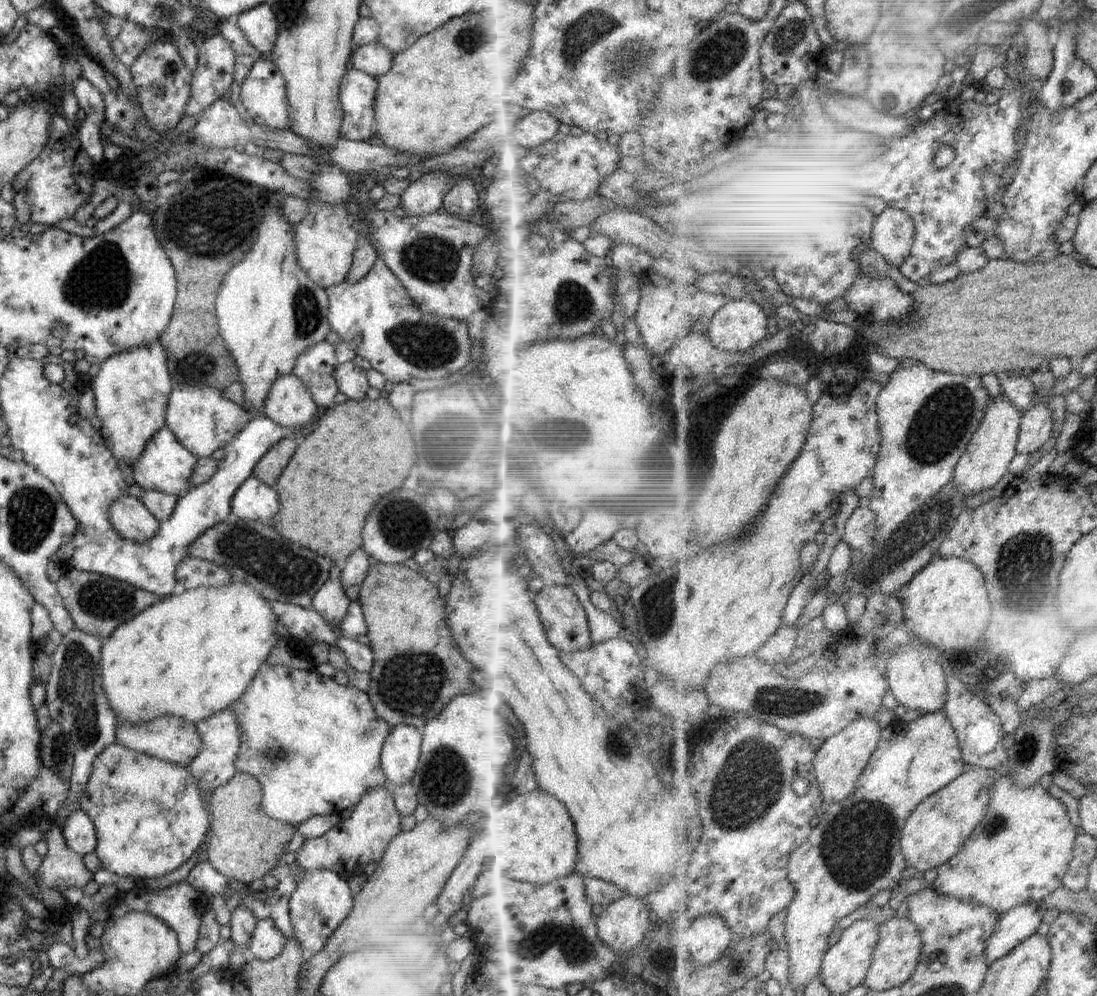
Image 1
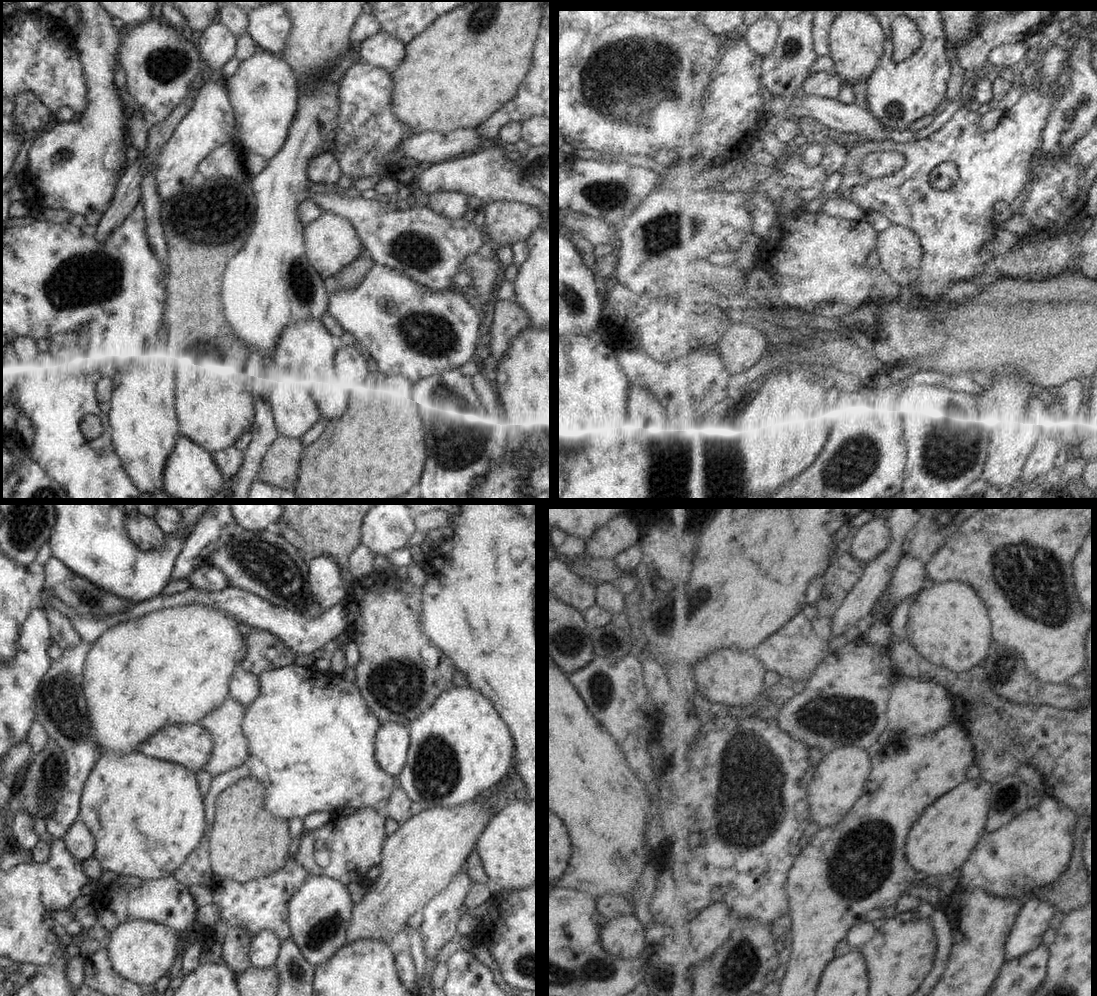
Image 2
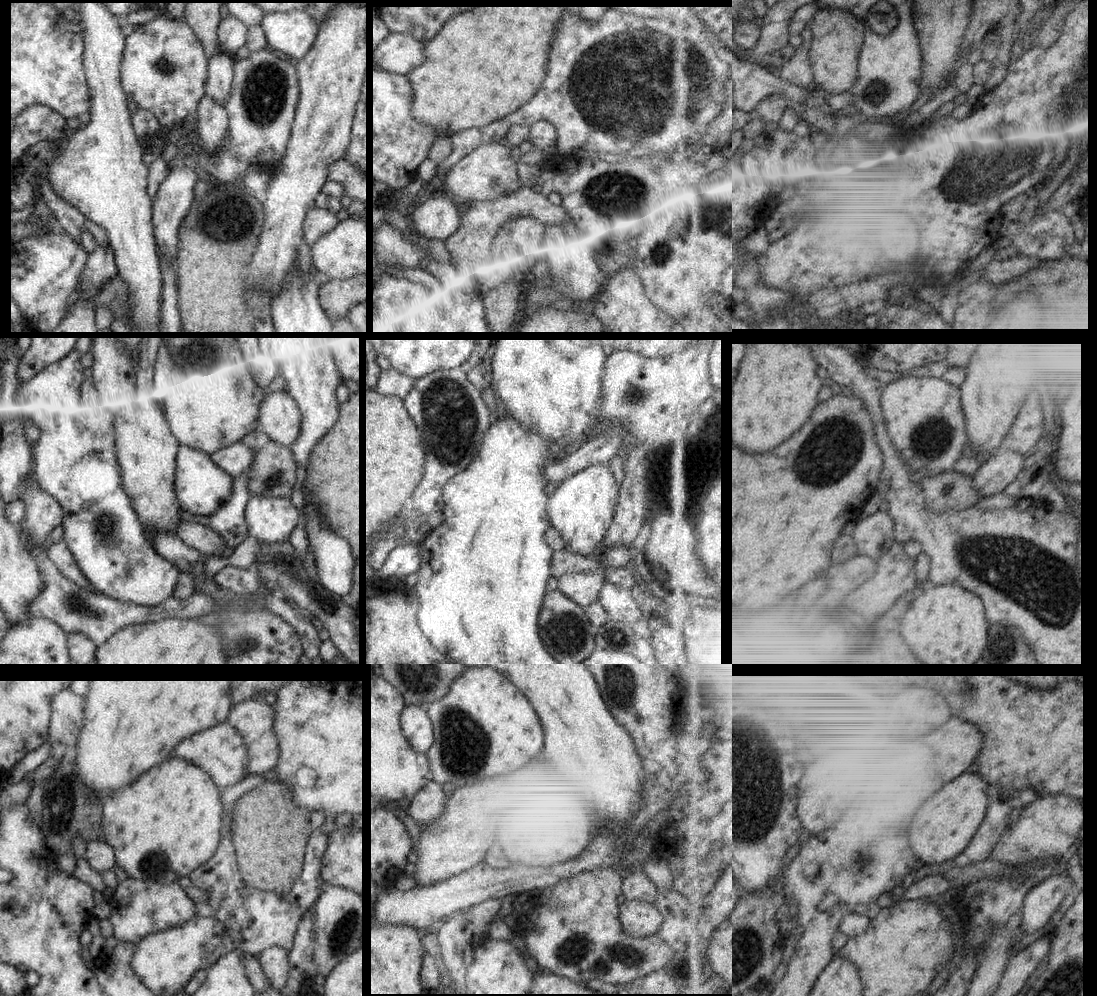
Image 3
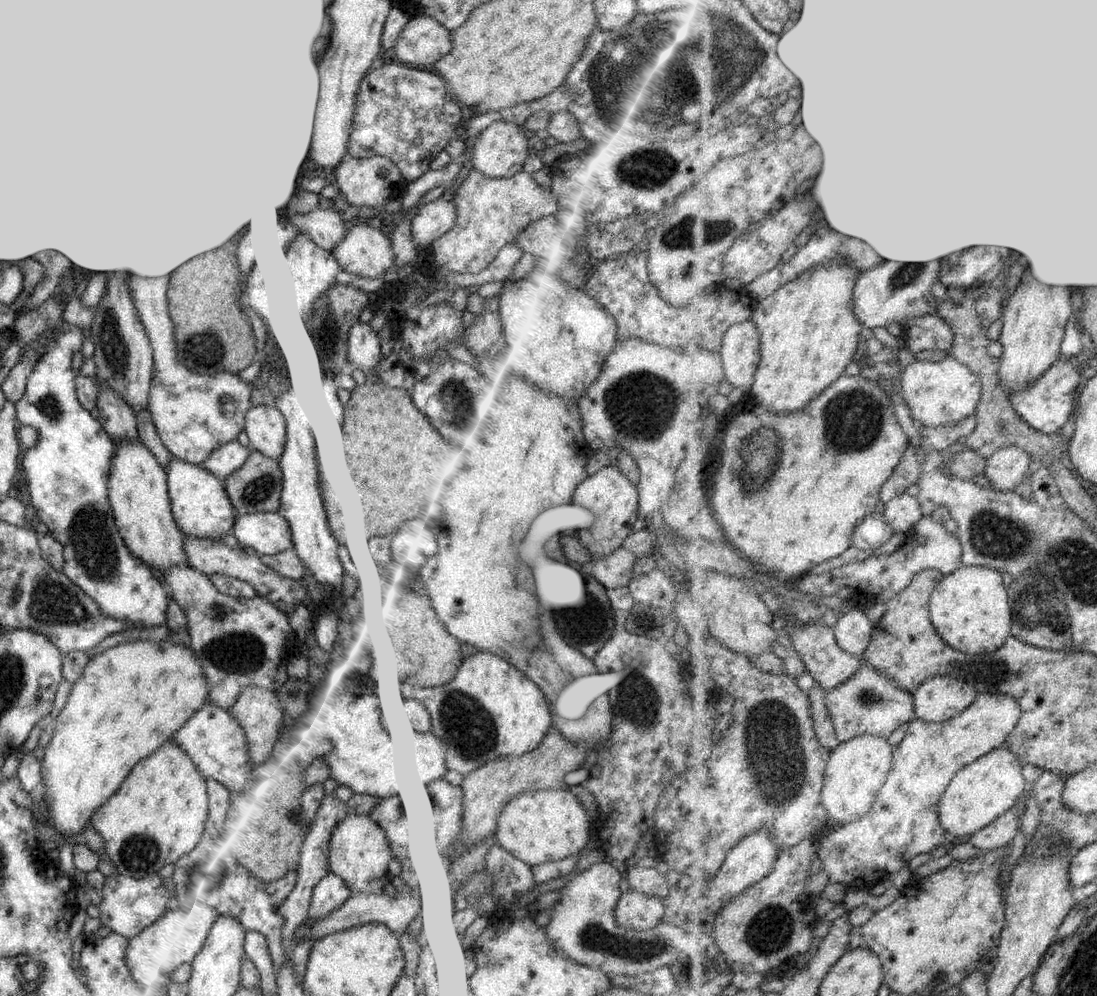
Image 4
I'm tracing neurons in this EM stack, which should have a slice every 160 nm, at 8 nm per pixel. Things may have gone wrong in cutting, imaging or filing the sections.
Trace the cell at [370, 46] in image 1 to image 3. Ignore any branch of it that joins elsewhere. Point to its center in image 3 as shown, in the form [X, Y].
[398, 53]

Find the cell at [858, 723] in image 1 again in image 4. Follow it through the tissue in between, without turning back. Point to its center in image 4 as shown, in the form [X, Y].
[858, 770]

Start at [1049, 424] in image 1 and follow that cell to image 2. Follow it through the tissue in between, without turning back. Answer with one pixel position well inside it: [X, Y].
[1043, 458]

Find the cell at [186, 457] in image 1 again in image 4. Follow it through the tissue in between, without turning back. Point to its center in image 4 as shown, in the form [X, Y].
[198, 503]

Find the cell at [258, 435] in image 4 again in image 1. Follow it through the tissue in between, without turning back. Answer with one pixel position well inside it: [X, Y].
[288, 403]

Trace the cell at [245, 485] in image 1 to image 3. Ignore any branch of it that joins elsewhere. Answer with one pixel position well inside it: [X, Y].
[270, 520]

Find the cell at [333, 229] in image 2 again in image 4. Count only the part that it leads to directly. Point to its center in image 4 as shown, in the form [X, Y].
[364, 252]

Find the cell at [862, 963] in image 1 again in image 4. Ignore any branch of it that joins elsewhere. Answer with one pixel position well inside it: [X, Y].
[851, 989]

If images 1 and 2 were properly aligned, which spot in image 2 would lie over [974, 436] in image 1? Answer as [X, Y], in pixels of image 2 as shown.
[989, 452]

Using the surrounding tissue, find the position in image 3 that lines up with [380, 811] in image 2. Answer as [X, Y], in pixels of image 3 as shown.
[402, 799]

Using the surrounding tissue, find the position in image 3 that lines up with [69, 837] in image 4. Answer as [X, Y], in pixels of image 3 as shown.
[87, 842]

